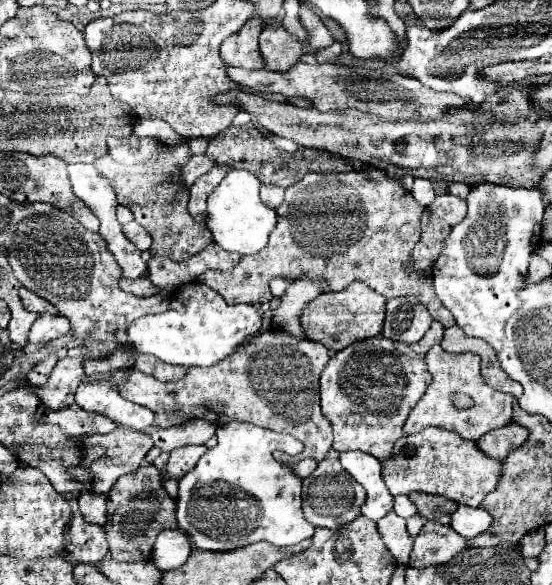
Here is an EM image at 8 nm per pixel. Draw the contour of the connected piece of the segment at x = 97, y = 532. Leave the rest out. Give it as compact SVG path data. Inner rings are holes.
M72 492L62 494L68 506L72 506L72 522L66 528L66 536L72 540L66 544L66 552L74 562L100 562L108 554L106 532L98 524L90 524L84 520L78 508L78 498ZM78 540L78 542L74 542Z

